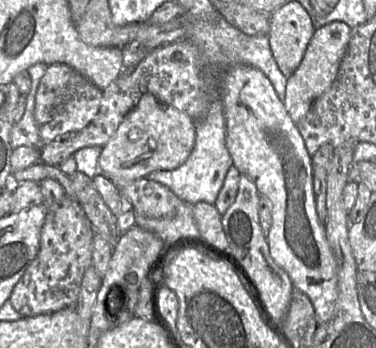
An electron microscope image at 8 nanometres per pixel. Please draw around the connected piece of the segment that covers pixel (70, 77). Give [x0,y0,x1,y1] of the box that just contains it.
[34,63,102,143]

